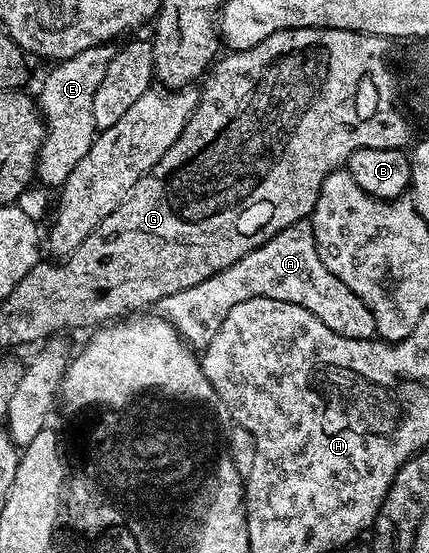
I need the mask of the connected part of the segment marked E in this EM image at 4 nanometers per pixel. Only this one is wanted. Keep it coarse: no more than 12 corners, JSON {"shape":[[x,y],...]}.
{"shape":[[114,48],[60,60],[41,83],[35,175],[60,188],[98,134],[91,105]]}

